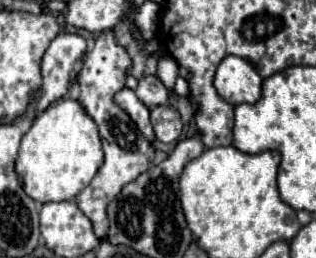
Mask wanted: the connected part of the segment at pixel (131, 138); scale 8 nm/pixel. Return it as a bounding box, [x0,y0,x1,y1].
[75,31,155,239]

